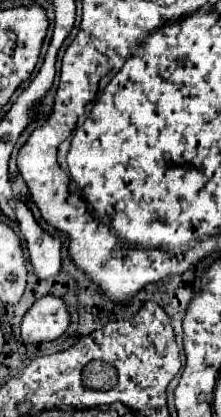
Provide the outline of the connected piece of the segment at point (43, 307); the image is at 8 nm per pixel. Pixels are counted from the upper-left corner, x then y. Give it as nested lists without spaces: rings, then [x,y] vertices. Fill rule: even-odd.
[[[41,297],[25,313],[21,321],[23,343],[55,341],[69,327],[69,313],[61,299]]]

